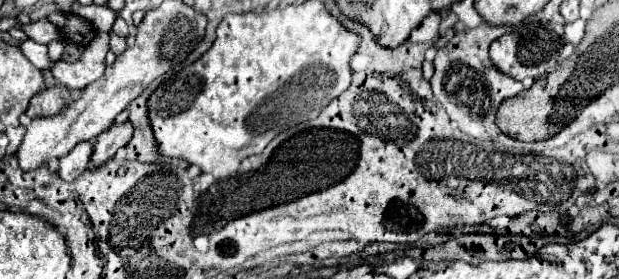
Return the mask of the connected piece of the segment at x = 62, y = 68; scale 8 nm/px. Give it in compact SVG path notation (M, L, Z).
M96 31L94 41L84 49L82 57L74 63L66 63L66 61L58 61L54 63L54 67L50 67L50 73L54 75L54 79L68 87L68 89L84 89L88 83L96 81L104 69L106 69L106 53L108 53L108 33Z

